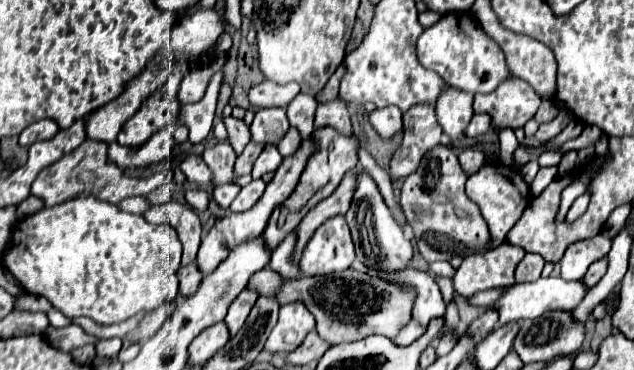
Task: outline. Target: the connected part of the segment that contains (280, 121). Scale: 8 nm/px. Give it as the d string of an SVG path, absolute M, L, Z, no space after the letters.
M261 108L257 110L253 124L249 128L253 142L277 144L289 130L289 120L285 108Z

